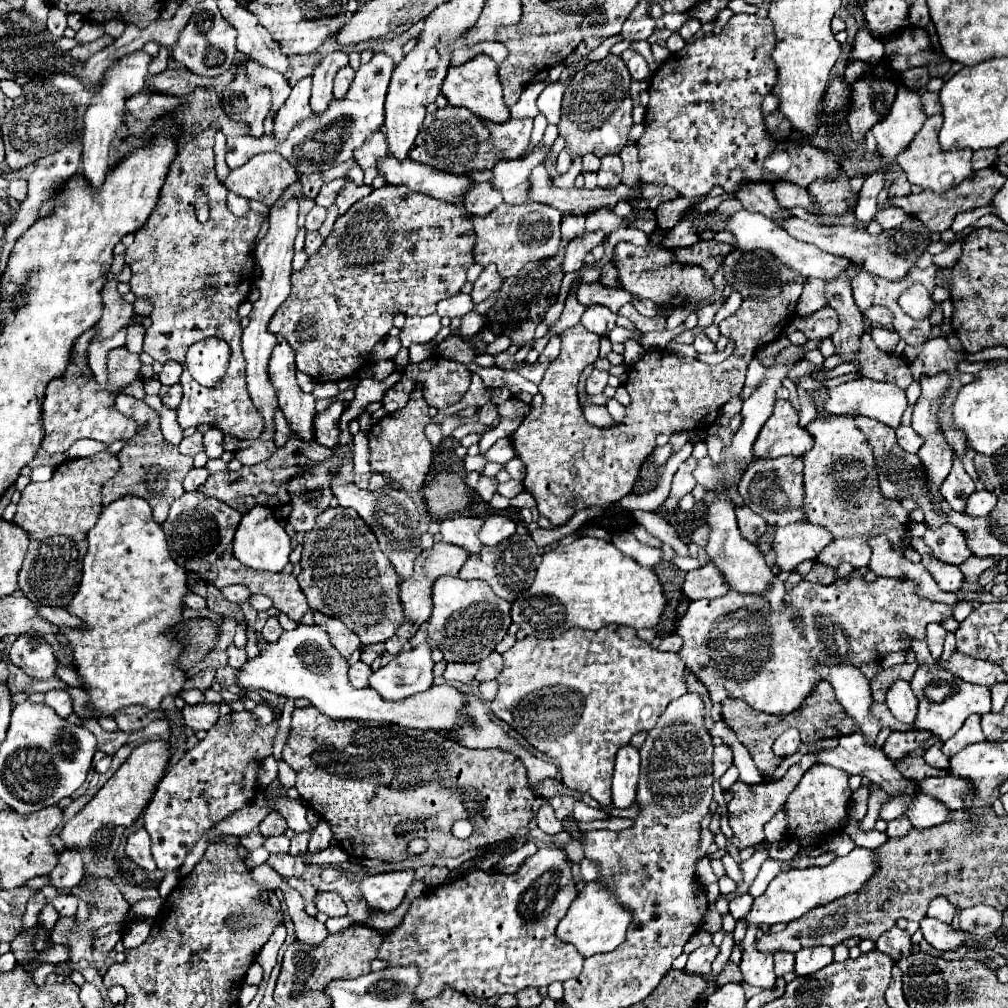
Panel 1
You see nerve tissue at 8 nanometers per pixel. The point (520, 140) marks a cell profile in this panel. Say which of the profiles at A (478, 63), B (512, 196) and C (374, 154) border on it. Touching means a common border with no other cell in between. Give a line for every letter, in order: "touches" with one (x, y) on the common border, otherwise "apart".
A: touches (498, 123)
B: touches (512, 159)
C: apart

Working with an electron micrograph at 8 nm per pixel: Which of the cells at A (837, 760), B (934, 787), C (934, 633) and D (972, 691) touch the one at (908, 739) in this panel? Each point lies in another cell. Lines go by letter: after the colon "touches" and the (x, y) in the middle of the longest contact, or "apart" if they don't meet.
A: touches (887, 755)
B: apart
C: apart
D: touches (923, 729)

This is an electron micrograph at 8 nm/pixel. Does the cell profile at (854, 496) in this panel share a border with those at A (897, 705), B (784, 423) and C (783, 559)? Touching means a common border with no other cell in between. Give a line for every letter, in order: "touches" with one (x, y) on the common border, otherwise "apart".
A: apart
B: touches (813, 440)
C: touches (827, 530)

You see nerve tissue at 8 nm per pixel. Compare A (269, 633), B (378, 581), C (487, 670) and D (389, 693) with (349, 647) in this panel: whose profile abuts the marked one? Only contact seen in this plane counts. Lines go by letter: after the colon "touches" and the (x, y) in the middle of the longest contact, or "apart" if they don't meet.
A: apart
B: touches (341, 622)
C: apart
D: apart

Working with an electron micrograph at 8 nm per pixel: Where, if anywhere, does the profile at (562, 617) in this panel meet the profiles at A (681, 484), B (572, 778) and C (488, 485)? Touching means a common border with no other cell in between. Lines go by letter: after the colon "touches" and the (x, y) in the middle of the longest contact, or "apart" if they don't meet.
A: apart
B: touches (583, 628)
C: apart

